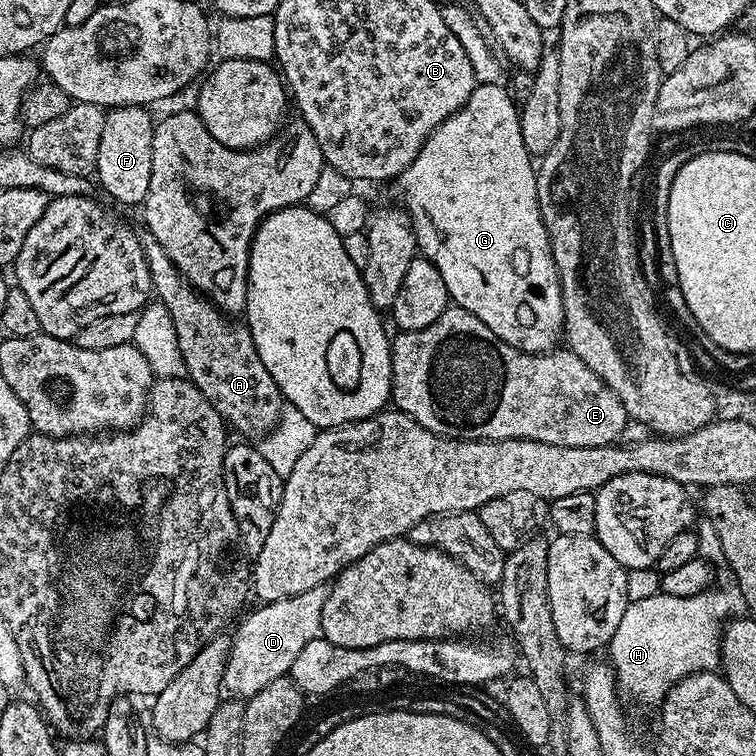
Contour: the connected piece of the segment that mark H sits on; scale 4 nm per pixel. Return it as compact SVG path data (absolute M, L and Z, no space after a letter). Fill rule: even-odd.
M728 582L725 588L716 587L694 594L694 598L674 598L660 592L629 603L606 649L607 655L612 655L610 663L616 673L617 689L625 697L656 706L683 676L715 672L720 668L720 637L724 625L739 617L745 607L744 595L735 583Z

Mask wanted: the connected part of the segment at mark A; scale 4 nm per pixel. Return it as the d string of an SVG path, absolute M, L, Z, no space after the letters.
M141 235L140 245L146 254L146 266L150 270L155 299L162 306L166 306L166 311L174 322L174 334L178 336L178 350L182 350L182 362L188 371L187 379L191 380L192 385L208 399L210 406L218 410L225 425L233 433L241 432L244 435L241 437L244 438L263 438L280 421L280 412L286 406L286 401L280 395L274 378L270 378L270 370L266 370L266 366L262 366L262 358L258 358L258 350L254 346L254 338L247 323L240 321L239 324L236 321L239 319L229 318L207 296L197 292L176 269L174 262L170 262L170 254L166 254L162 246L158 246L153 236Z

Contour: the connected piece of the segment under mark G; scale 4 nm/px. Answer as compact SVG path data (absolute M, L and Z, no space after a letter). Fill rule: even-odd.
M503 83L477 84L470 98L446 122L442 122L426 138L422 150L406 170L402 170L396 177L394 187L400 191L399 203L408 218L413 232L416 234L416 246L419 255L435 266L438 274L442 274L442 282L446 282L448 299L455 307L466 310L478 318L478 322L486 322L502 342L514 346L523 352L550 352L561 343L564 334L564 307L562 306L562 286L560 275L554 262L554 254L550 246L550 238L546 234L546 226L542 222L542 210L538 206L538 186L536 185L537 165L534 158L526 150L526 142L522 142L520 129L520 113L517 101L513 100L512 93Z

